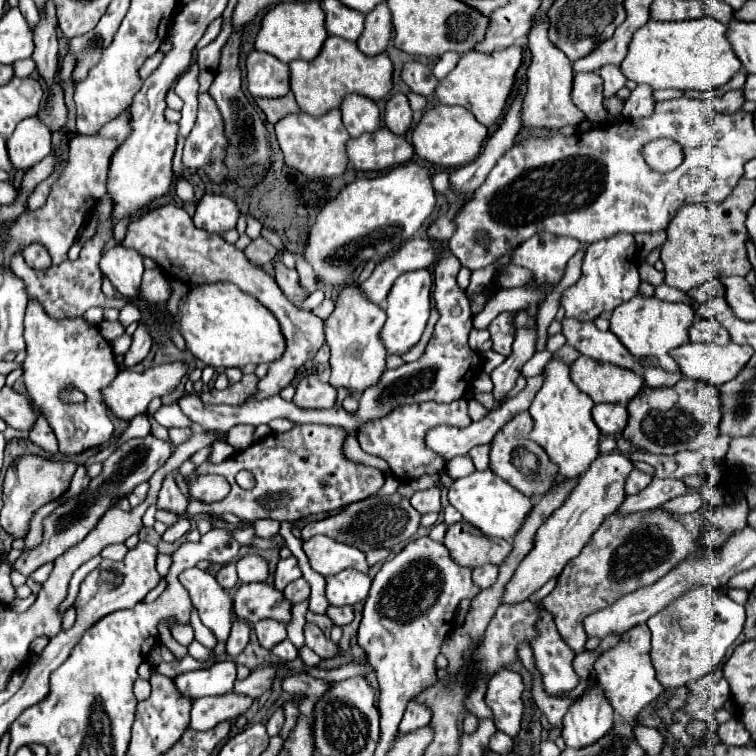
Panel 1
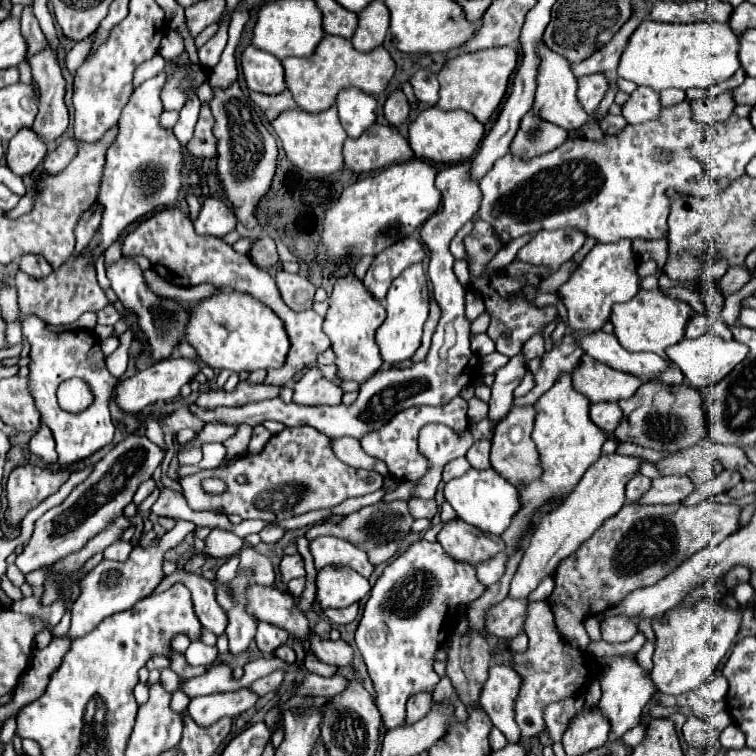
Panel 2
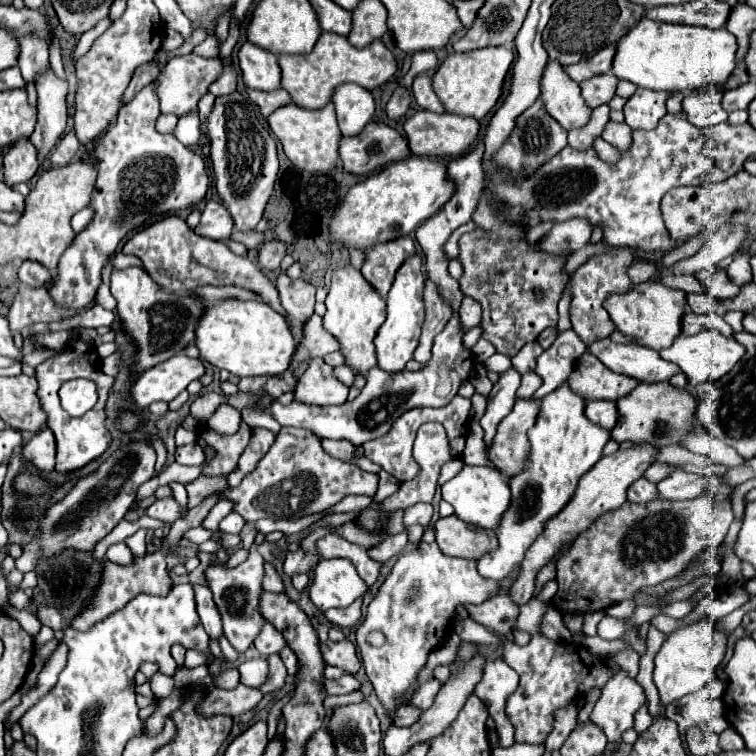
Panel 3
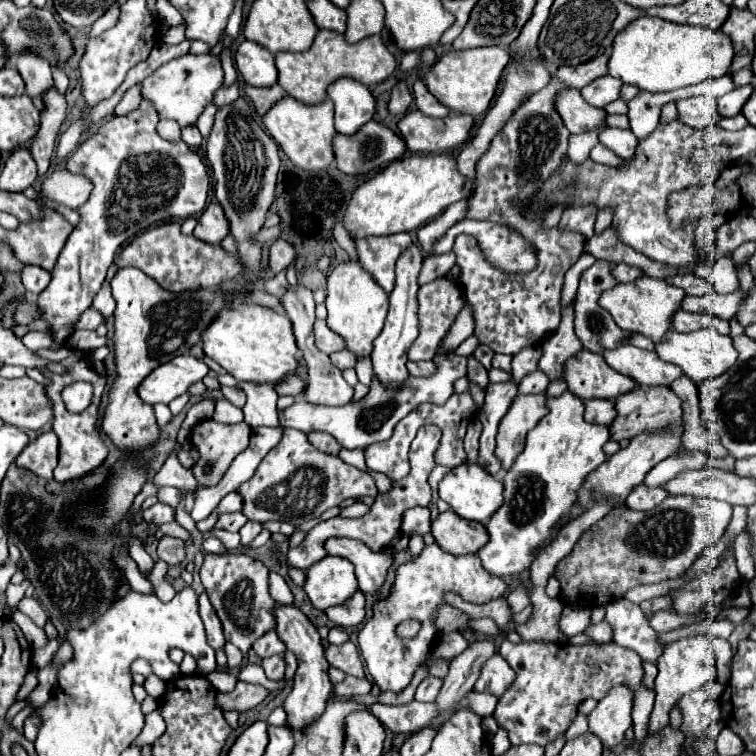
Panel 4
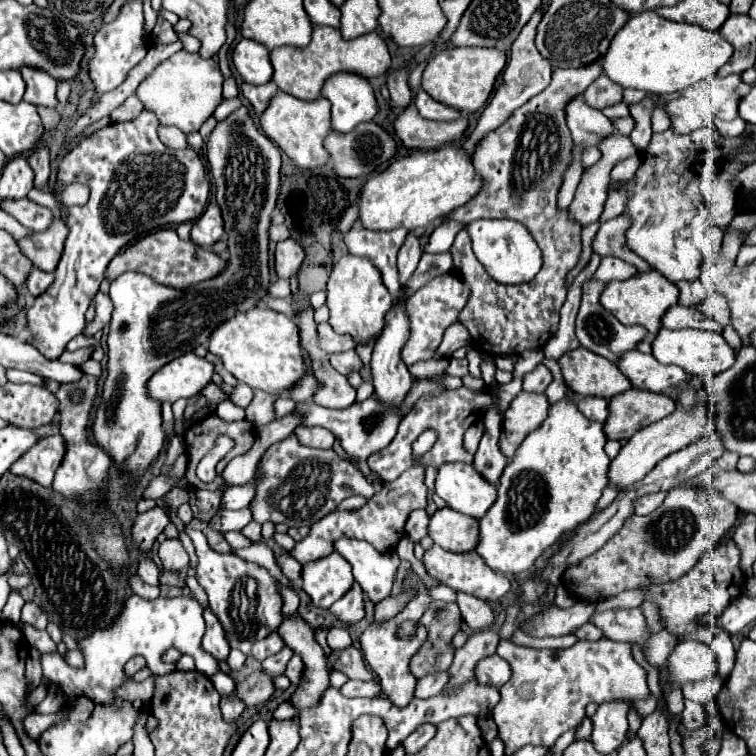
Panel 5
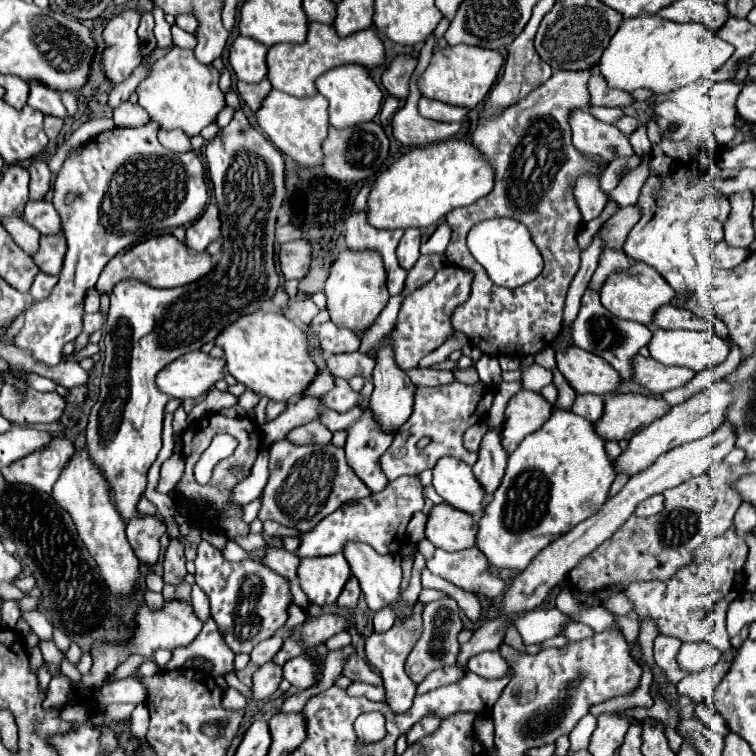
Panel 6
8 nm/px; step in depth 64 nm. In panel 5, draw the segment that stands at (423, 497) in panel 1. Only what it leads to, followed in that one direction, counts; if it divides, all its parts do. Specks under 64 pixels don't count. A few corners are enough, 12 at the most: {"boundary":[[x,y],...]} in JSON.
{"boundary":[[414,510],[406,520],[406,536],[420,542],[428,534],[430,516]]}

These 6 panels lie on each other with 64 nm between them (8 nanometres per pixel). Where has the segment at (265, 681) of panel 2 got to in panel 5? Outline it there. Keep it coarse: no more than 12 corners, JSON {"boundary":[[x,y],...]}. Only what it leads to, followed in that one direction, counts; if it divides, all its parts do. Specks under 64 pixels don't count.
{"boundary":[[284,646],[262,662],[262,670],[272,678],[284,674],[292,652]]}

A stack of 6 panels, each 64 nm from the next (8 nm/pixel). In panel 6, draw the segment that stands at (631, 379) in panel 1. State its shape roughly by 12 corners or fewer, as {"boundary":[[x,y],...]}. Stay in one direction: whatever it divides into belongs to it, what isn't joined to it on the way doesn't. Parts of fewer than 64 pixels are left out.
{"boundary":[[578,346],[556,364],[578,394],[612,394],[622,384],[604,358]]}

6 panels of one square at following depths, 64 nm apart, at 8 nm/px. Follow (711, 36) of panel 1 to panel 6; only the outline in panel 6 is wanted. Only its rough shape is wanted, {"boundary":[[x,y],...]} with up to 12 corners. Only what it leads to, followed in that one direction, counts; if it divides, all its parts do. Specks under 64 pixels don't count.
{"boundary":[[622,22],[598,70],[670,94],[734,52],[704,24]]}

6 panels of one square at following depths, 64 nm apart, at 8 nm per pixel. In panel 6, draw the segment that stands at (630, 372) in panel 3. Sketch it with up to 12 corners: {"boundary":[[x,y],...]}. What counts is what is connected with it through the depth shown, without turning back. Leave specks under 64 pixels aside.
{"boundary":[[636,354],[632,378],[654,394],[684,386],[694,372]]}

